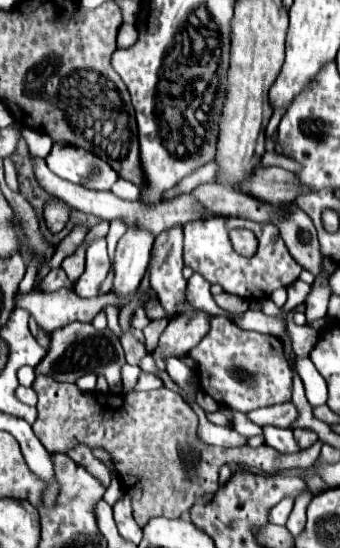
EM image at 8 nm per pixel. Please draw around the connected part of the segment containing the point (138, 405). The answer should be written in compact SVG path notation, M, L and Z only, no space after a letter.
M44 375L36 377L36 381L32 383L32 389L34 389L36 395L38 395L38 419L36 419L36 423L32 425L32 429L34 429L36 437L42 441L42 445L44 445L48 451L56 451L56 453L66 453L66 451L68 451L72 445L76 445L76 443L86 443L88 447L104 447L106 451L110 451L112 457L114 457L114 465L116 465L116 469L118 469L118 475L120 475L122 483L126 485L128 491L132 491L134 519L136 519L136 523L138 523L140 527L144 527L144 525L146 525L150 519L154 519L154 517L180 517L180 515L182 515L184 511L188 511L204 493L214 493L214 491L220 487L220 485L218 485L218 471L220 471L220 467L222 467L224 463L246 463L246 465L258 467L258 469L268 471L268 473L278 471L278 469L290 469L290 467L310 467L310 465L314 465L314 461L318 459L320 449L322 449L322 445L324 445L324 443L318 439L312 447L308 447L308 449L304 449L304 451L298 451L298 453L286 453L286 455L284 455L284 453L278 453L276 449L272 449L272 447L268 447L268 445L262 445L262 447L258 447L258 449L252 449L252 447L248 447L248 445L244 445L244 447L230 447L230 449L204 445L204 443L200 443L198 437L196 437L198 415L192 411L192 407L190 407L179 394L178 397L175 397L174 392L174 397L170 397L170 391L156 391L158 397L134 397L134 399L116 399L114 395L98 395L98 393L84 395L84 393L78 391L76 385L72 385L72 383L58 383L58 381L54 381L52 377L44 377Z

